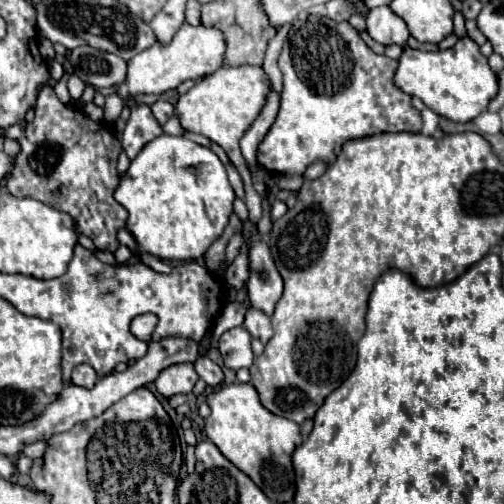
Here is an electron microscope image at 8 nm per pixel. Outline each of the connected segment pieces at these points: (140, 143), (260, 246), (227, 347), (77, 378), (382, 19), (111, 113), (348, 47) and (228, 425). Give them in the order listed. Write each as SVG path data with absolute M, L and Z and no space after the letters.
M135 105L131 107L131 117L127 121L127 127L121 135L123 141L123 151L127 153L129 159L135 159L137 153L155 137L163 133L161 125L153 117L149 105Z
M263 241L251 243L249 267L251 267L251 275L247 281L247 295L251 307L261 309L271 317L283 293L283 279L269 255L269 247Z
M233 327L219 337L219 351L223 355L225 367L237 371L241 367L251 367L255 355L251 351L251 335L245 327Z
M79 365L79 367L75 367L75 371L73 371L73 377L71 377L71 381L75 383L75 385L79 385L79 387L93 387L95 385L95 381L97 381L97 373L95 373L95 369L91 367L91 365Z
M389 5L375 7L367 15L367 33L373 41L383 45L403 45L409 39L409 29L401 17L397 17Z
M111 94L106 97L106 103L103 108L104 120L109 123L113 123L120 116L121 110L124 108L124 100L122 100L117 94Z
M309 15L301 27L293 23L279 55L279 69L283 73L281 109L269 133L259 145L259 165L277 173L303 175L303 171L315 161L331 165L339 155L343 143L349 139L397 131L419 133L423 127L421 113L413 107L411 95L393 83L397 67L399 63L395 59L377 55L371 47L367 47L359 31L347 21L337 23L323 15Z
M233 383L233 385L221 385L219 391L207 395L207 403L211 405L211 415L205 419L205 433L207 437L219 447L219 451L245 475L253 479L253 483L271 499L279 503L289 503L295 497L295 471L291 463L291 455L297 445L301 445L301 427L285 417L279 417L271 411L267 411L261 401L259 393L251 383Z

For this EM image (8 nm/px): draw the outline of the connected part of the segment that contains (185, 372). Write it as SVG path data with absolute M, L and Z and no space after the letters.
M179 363L163 369L155 379L155 387L163 397L171 397L177 393L191 393L199 375L193 363Z

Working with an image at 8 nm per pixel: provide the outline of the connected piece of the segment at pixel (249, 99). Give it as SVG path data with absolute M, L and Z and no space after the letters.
M223 65L215 73L203 77L199 83L195 83L195 87L189 89L185 95L181 95L177 109L175 109L175 113L181 119L181 125L187 131L201 133L225 149L231 163L237 167L239 175L243 177L243 183L245 183L245 199L243 201L249 209L249 221L253 225L257 225L257 221L261 219L261 197L253 189L251 171L249 171L249 167L247 167L247 163L239 151L239 139L243 137L243 133L249 129L249 125L261 113L269 91L271 91L271 81L267 79L263 67L257 67L257 65L239 65L239 67Z

